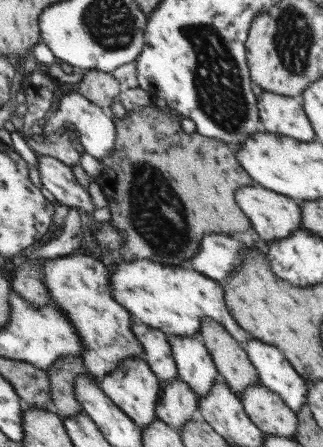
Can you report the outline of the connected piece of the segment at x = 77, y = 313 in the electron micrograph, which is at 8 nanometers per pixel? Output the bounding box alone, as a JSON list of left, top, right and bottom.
[41,253,143,379]

